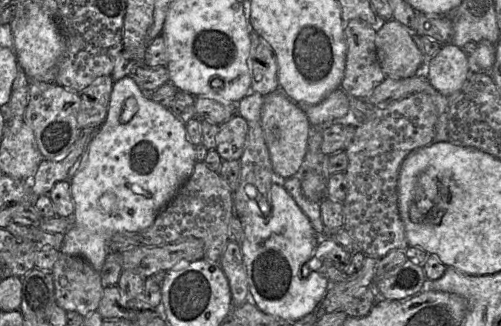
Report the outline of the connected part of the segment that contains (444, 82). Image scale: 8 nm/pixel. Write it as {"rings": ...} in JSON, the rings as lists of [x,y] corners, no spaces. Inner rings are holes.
{"rings":[[[452,43],[442,44],[436,54],[426,59],[424,70],[429,83],[449,97],[463,86],[470,74],[468,55]]]}

